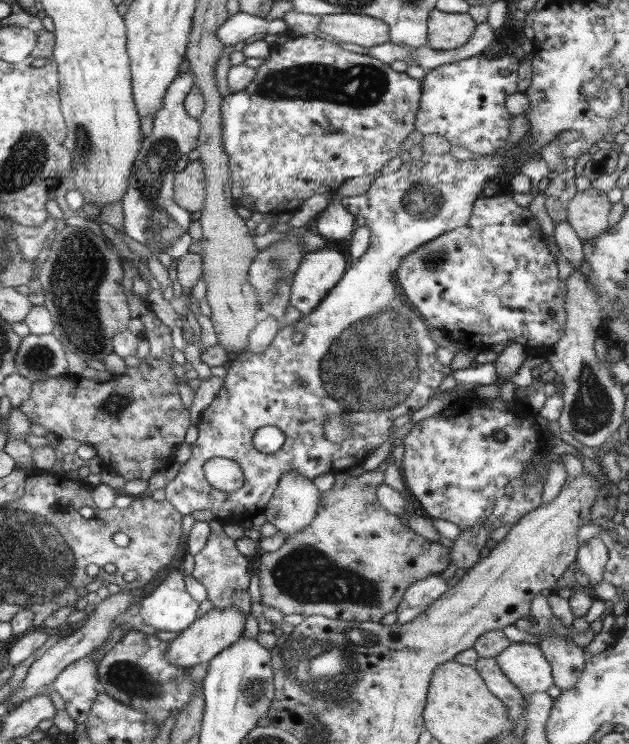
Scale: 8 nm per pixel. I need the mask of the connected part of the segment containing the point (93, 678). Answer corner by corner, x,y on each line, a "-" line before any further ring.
93,654
67,666
51,684
64,700
64,710
75,724
87,721
93,701
99,695
93,687
99,681
98,662
93,660

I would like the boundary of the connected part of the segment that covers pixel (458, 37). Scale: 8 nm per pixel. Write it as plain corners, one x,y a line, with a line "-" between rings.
436,8
428,14
427,44
435,50
451,50
463,46
475,30
469,14
447,14

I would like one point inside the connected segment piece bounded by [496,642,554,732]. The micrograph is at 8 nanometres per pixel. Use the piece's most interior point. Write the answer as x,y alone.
524,665

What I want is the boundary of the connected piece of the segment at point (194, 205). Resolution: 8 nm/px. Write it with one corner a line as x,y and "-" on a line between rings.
195,159
189,161
181,172
175,173
172,199
188,213
200,212
206,197
205,188
204,170

